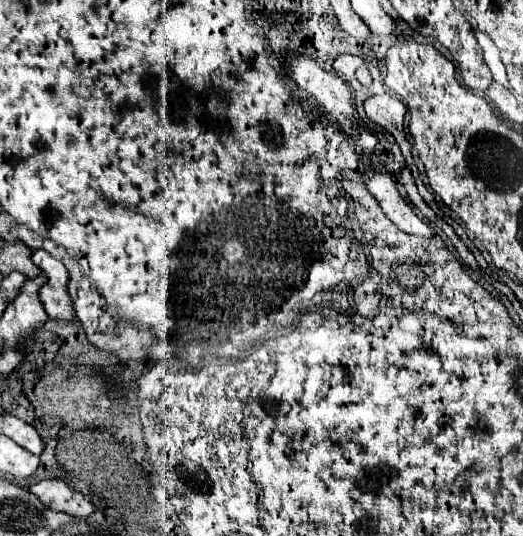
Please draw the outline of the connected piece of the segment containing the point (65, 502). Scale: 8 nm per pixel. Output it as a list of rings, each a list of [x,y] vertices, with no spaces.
[[[47,479],[47,481],[39,481],[37,485],[29,487],[47,507],[51,507],[53,511],[65,511],[73,517],[87,517],[91,513],[95,513],[97,509],[93,507],[93,503],[81,495],[79,491],[71,489],[65,481],[61,479]]]

